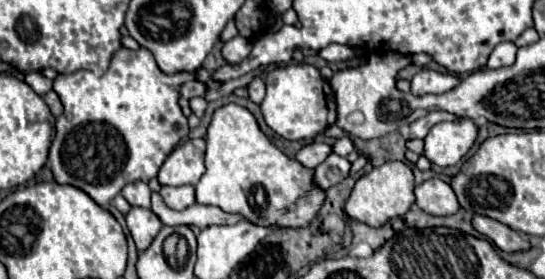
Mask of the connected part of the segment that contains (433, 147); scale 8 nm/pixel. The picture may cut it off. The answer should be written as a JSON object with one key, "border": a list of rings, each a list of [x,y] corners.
{"border":[[[469,118],[435,124],[425,138],[425,156],[445,168],[457,164],[477,140],[477,124]]]}

